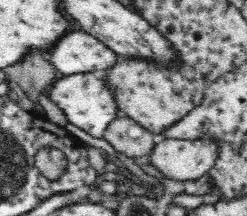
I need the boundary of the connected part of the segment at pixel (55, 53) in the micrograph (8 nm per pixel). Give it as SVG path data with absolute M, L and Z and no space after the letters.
M86 32L68 34L68 38L62 38L60 46L56 46L56 50L52 50L52 64L56 66L56 70L62 76L83 72L104 73L106 70L116 67L120 62L119 54L112 50L112 47Z

